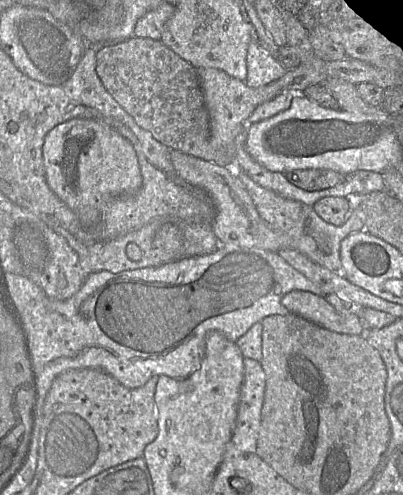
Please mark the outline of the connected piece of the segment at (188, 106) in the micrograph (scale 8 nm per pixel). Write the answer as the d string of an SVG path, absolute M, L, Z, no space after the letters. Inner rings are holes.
M132 37L117 44L101 45L97 72L107 91L137 124L170 150L178 150L226 167L236 166L235 158L229 156L224 149L216 148L211 140L209 114L200 85L199 70L161 39Z

